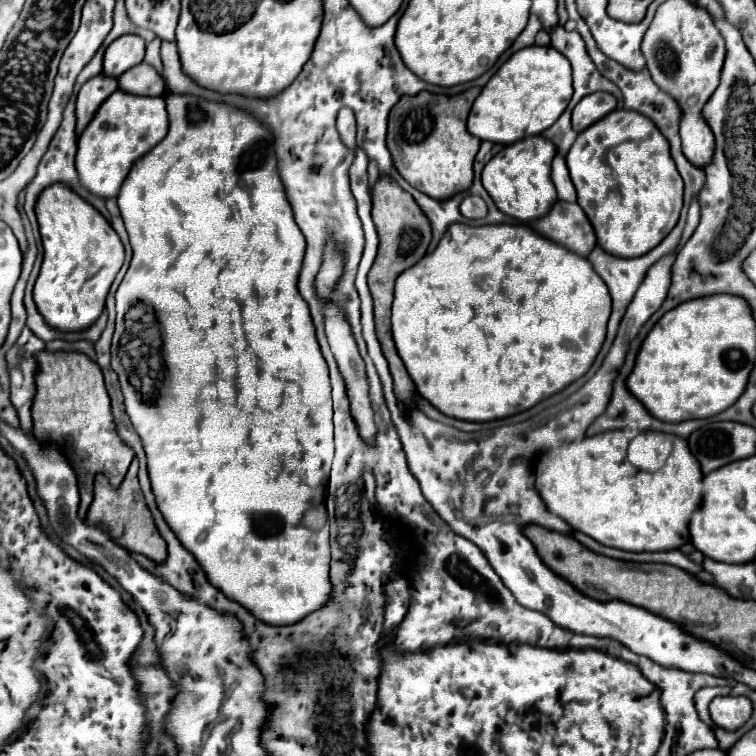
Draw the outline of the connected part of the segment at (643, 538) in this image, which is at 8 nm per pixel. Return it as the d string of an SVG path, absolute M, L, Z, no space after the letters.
M608 431L606 435L584 437L570 445L562 443L560 447L554 447L548 455L544 455L544 459L540 459L540 467L536 467L540 497L544 499L548 511L562 517L566 523L572 525L572 529L584 531L606 547L636 553L678 549L690 541L688 525L694 511L698 511L696 507L700 507L702 501L704 473L700 471L700 463L688 451L688 441L684 437L670 435L674 449L666 459L664 467L654 473L640 471L626 457L626 449L632 439L634 431Z

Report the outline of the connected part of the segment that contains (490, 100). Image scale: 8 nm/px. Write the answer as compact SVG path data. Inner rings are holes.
M530 45L516 51L486 83L468 115L468 131L482 141L512 145L548 129L572 99L572 69L554 47Z

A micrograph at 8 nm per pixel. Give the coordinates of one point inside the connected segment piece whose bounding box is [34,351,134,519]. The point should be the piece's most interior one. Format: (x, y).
(71, 398)

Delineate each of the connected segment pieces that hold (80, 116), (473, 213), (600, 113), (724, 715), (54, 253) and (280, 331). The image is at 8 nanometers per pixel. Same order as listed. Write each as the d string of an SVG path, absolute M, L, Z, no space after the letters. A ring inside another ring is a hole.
M96 75L84 83L84 87L78 93L78 101L76 101L76 119L78 119L76 121L76 135L78 137L84 131L84 127L88 127L88 123L92 121L98 107L118 89L116 83L118 81L108 79L106 75Z
M468 195L462 205L460 205L460 213L466 217L466 219L482 219L486 215L486 203L480 199L480 197L474 197L474 195Z
M592 93L586 95L572 111L572 127L574 131L584 131L590 125L594 125L596 121L600 121L602 117L606 117L608 113L612 113L616 109L616 99L610 93Z
M734 695L716 697L710 703L710 715L718 727L728 729L728 731L736 731L750 719L752 701L746 697L734 697Z
M48 187L36 203L44 261L34 285L34 303L44 321L64 333L92 327L104 311L110 285L124 263L124 247L110 223L68 187Z
M172 95L166 99L166 109L170 115L168 135L156 145L148 155L136 161L124 187L120 189L118 207L130 237L134 251L130 269L116 291L116 331L112 347L112 363L120 379L126 413L140 435L146 461L152 493L158 509L162 511L168 527L178 535L180 543L196 557L200 567L206 571L208 581L218 587L228 599L240 603L256 619L268 625L292 625L302 617L310 615L316 607L322 607L330 597L330 543L328 543L328 525L324 511L324 493L328 485L330 465L334 457L334 435L332 435L332 397L330 397L330 379L328 365L320 353L308 303L298 293L298 273L304 257L304 235L298 229L292 207L286 201L284 187L276 175L276 155L272 147L272 133L256 123L246 113L234 111L230 107L210 103L200 97L190 95ZM136 303L146 303L154 309L158 329L162 335L162 357L166 365L164 385L160 387L154 401L142 401L134 387L128 383L126 371L120 361L116 361L118 337L124 331L124 315Z

